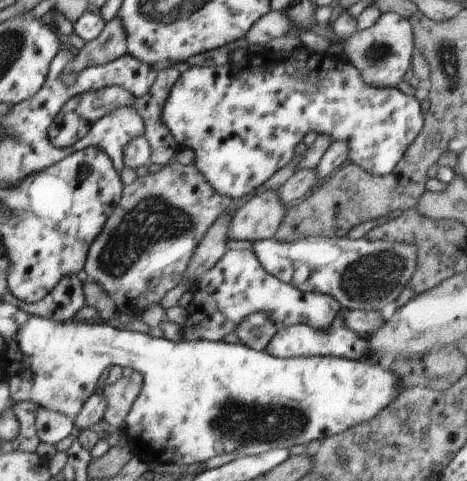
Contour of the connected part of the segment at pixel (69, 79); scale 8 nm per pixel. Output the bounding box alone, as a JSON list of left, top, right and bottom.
[60,16,126,87]

